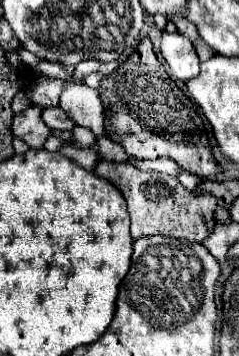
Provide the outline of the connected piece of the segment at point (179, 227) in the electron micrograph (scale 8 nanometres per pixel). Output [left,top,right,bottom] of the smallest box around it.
[95,163,217,243]

